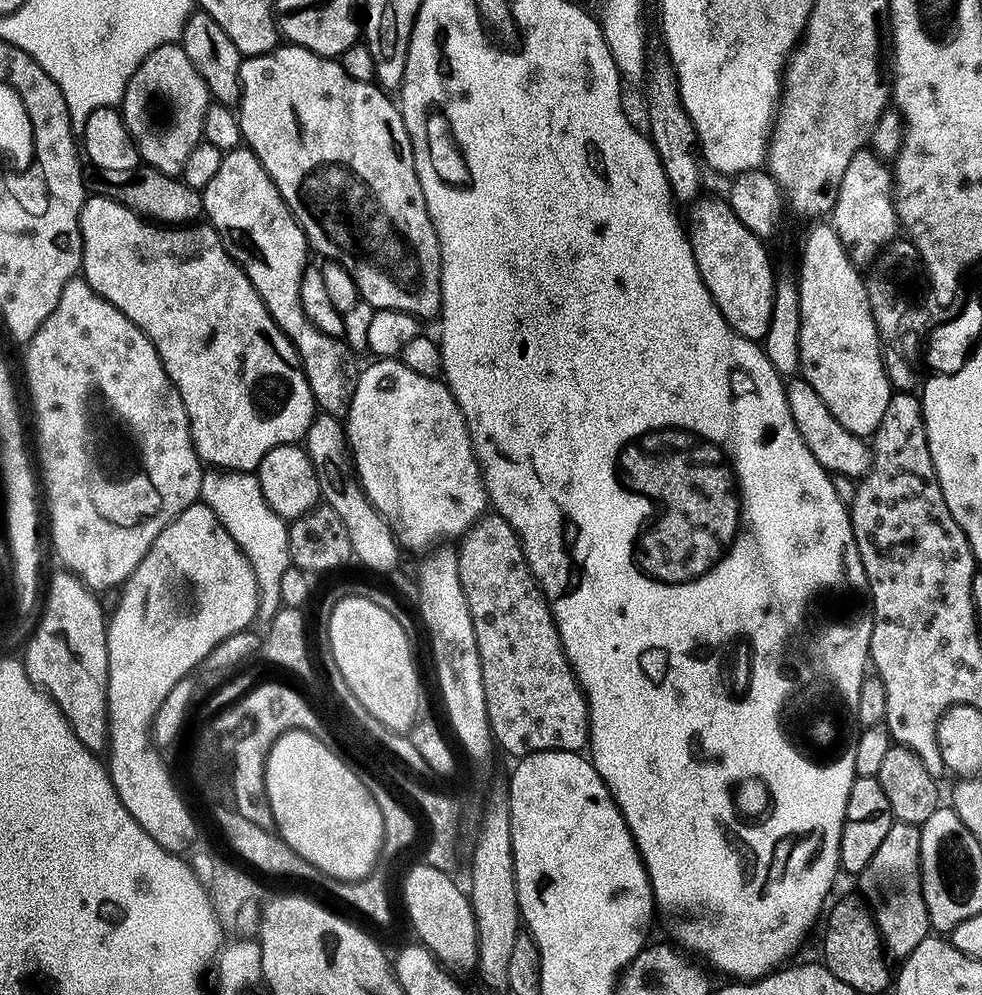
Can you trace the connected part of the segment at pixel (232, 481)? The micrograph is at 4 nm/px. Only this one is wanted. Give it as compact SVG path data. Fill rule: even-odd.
M231 470L205 471L200 483L200 500L210 510L214 510L218 522L222 522L222 526L226 526L230 538L234 538L234 542L242 549L245 558L250 562L250 566L254 570L256 589L260 599L256 603L256 620L259 623L262 622L261 625L269 625L276 612L282 607L280 599L282 594L281 579L282 574L285 573L290 565L288 559L288 524L284 517L278 515L266 502L266 498L262 494L259 475L250 472L234 472Z

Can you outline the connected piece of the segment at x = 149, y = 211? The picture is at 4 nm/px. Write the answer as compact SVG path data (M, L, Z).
M141 166L125 172L107 173L99 191L137 216L160 226L184 226L195 221L202 212L202 196L197 189L191 188L183 179L162 174L157 168Z

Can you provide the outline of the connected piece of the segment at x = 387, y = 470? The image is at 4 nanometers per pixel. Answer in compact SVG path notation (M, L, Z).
M376 358L356 378L356 389L348 407L346 435L366 498L391 526L401 549L427 553L441 542L452 542L464 535L489 511L484 474L472 449L468 423L443 379L414 374L399 358Z

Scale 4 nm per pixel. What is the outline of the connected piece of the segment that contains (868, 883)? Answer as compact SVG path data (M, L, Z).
M901 820L893 822L890 834L874 853L874 858L858 873L863 903L872 914L872 920L880 931L883 947L889 957L909 956L930 934L928 911L922 894L920 877L920 830L915 824Z

